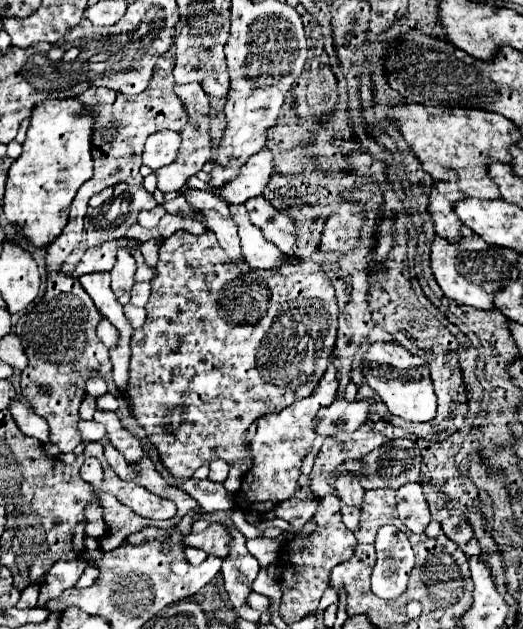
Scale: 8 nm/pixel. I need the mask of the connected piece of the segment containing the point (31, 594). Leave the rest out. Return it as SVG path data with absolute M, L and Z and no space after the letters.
M30 584L24 592L22 592L22 598L20 598L20 608L34 608L36 606L36 600L38 600L38 590L40 586L36 584Z

